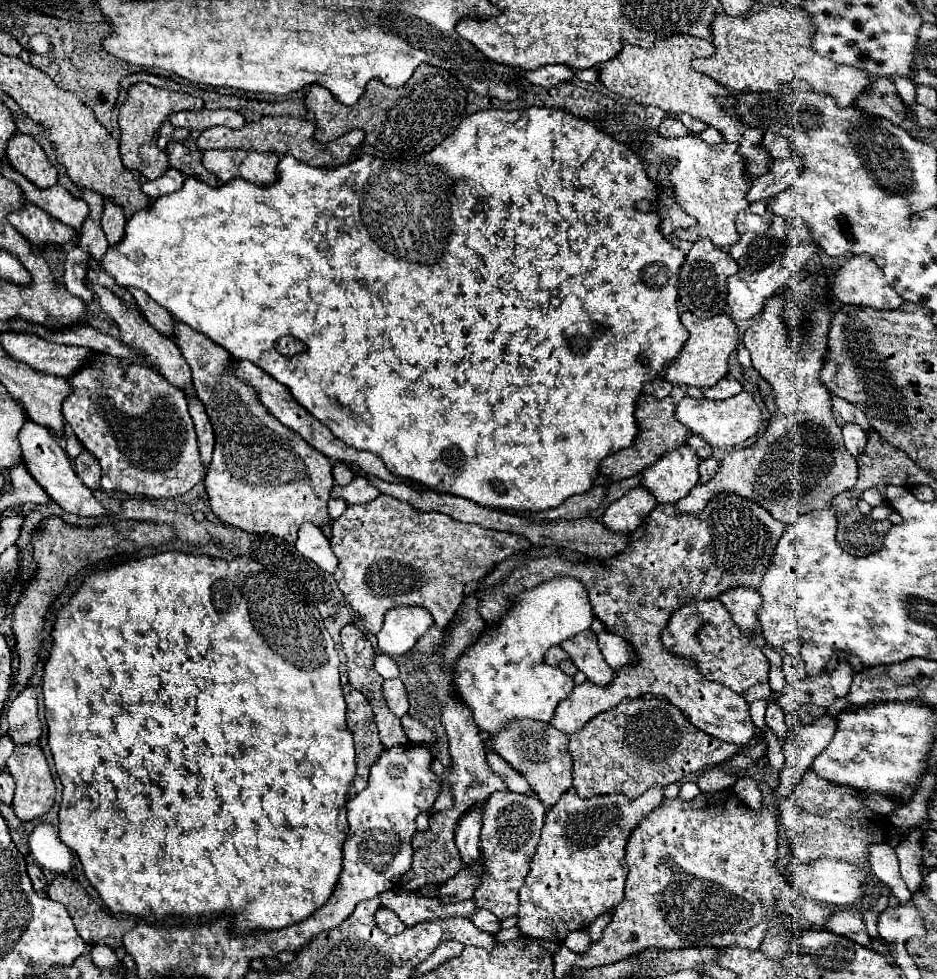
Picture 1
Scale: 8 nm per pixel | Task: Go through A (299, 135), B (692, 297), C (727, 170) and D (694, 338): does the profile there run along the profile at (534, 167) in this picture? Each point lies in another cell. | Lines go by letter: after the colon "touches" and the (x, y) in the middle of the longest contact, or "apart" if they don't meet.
A: touches (311, 165)
B: touches (678, 278)
C: touches (616, 140)
D: touches (684, 342)

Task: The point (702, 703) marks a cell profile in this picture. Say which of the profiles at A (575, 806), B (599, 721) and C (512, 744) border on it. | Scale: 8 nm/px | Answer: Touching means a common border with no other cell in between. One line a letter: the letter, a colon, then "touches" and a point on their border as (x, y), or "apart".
A: apart
B: touches (670, 703)
C: touches (558, 728)

